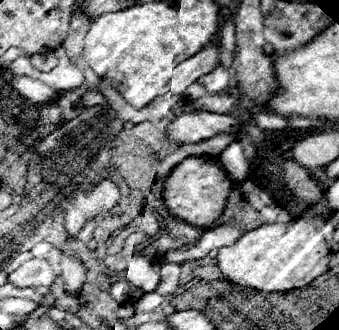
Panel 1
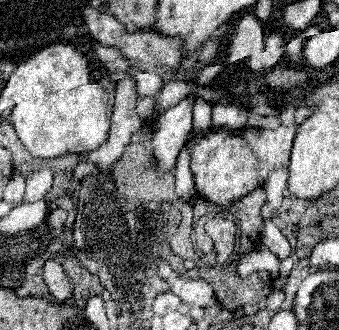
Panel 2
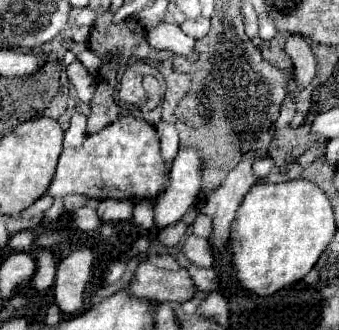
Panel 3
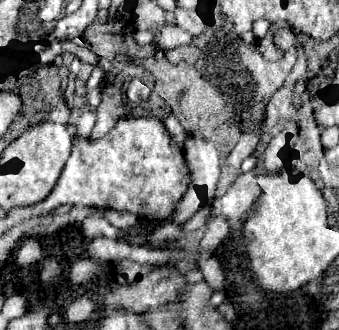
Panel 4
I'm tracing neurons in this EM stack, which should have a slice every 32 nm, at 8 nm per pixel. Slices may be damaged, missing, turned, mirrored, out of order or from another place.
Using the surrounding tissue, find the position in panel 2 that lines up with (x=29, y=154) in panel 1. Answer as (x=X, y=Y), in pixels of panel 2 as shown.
(x=78, y=257)

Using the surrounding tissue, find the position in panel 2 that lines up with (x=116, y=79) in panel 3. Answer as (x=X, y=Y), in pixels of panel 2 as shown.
(x=240, y=244)

